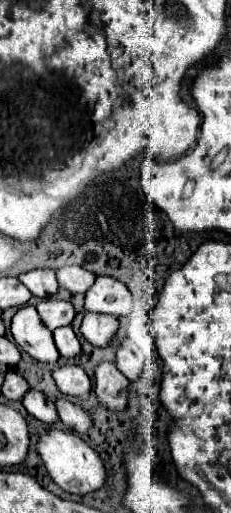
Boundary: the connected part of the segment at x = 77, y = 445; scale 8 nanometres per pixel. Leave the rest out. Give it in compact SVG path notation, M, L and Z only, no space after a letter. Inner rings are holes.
M51 428L43 434L39 434L35 448L37 448L37 454L43 460L49 476L53 478L53 482L57 486L61 486L65 492L89 494L103 486L103 482L105 482L103 462L101 462L99 454L93 448L89 448L89 444L85 444L77 434L73 434L69 430Z

